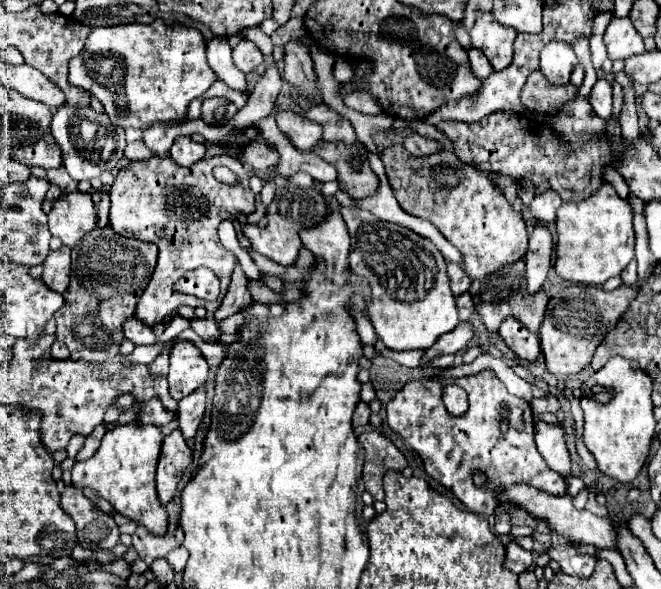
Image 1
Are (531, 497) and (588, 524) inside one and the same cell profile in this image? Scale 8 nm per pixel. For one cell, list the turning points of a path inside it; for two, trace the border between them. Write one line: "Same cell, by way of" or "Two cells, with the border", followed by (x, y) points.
Same cell, by way of (559, 520)

